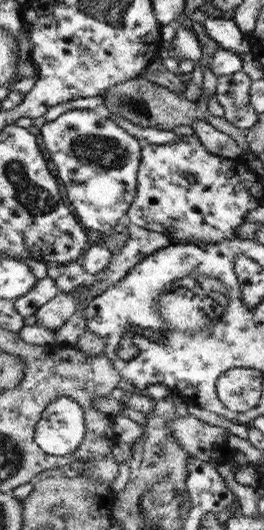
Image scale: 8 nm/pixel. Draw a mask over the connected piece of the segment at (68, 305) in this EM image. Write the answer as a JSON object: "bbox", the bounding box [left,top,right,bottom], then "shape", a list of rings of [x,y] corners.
{"bbox":[34,292,81,331],"shape":[[[58,292],[55,298],[46,302],[34,314],[36,324],[45,326],[53,331],[61,328],[74,316],[81,305],[81,299],[67,293]]]}

